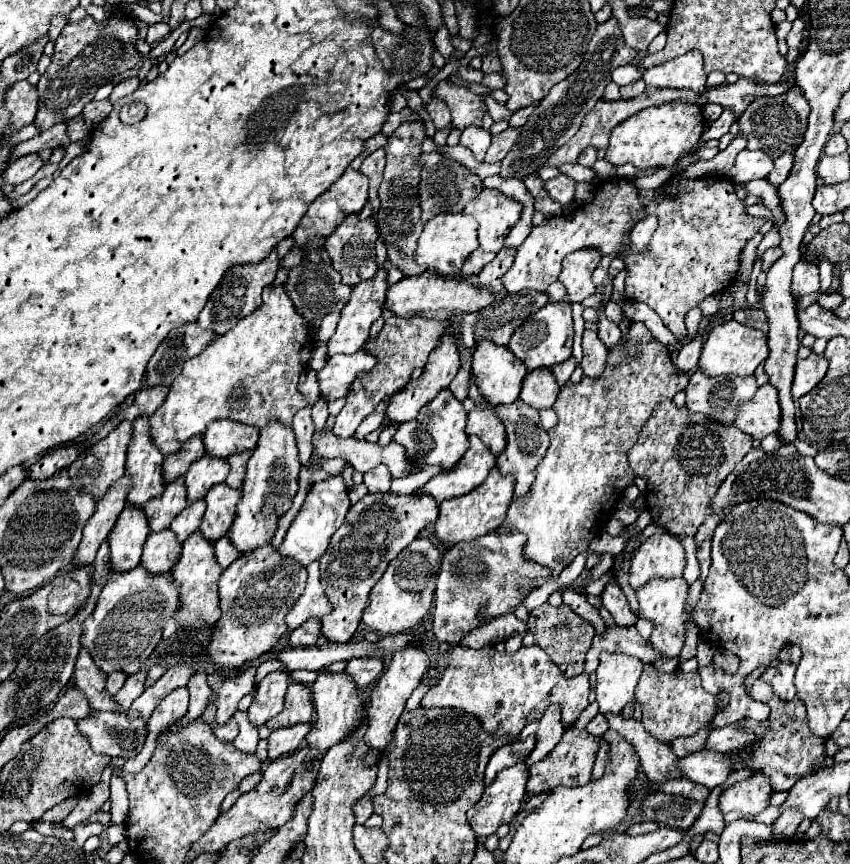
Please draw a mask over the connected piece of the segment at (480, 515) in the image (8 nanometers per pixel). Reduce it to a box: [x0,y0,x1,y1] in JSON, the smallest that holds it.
[435,467,513,543]

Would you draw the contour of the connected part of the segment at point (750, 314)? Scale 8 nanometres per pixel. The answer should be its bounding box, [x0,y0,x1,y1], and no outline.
[733,307,769,333]

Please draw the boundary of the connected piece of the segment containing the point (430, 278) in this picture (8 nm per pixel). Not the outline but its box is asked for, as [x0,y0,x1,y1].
[385,271,493,321]

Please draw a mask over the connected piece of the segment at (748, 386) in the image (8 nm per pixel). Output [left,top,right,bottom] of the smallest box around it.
[687,369,757,425]

